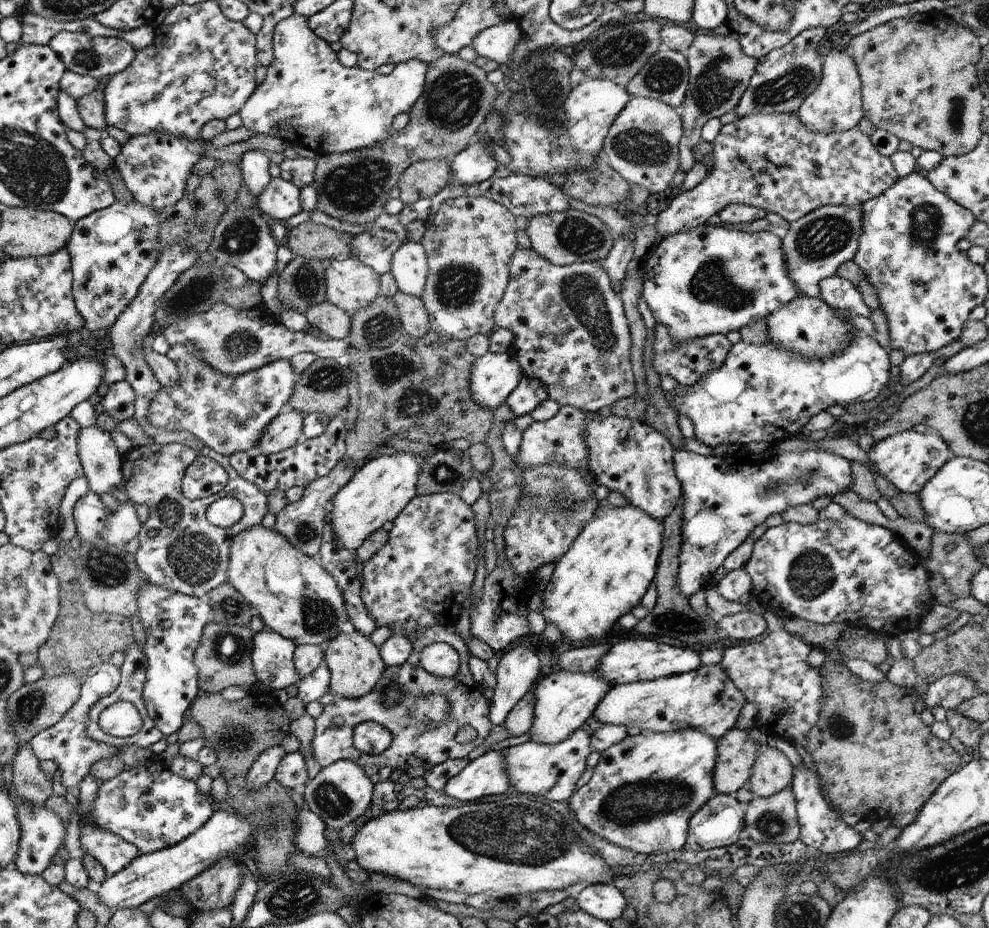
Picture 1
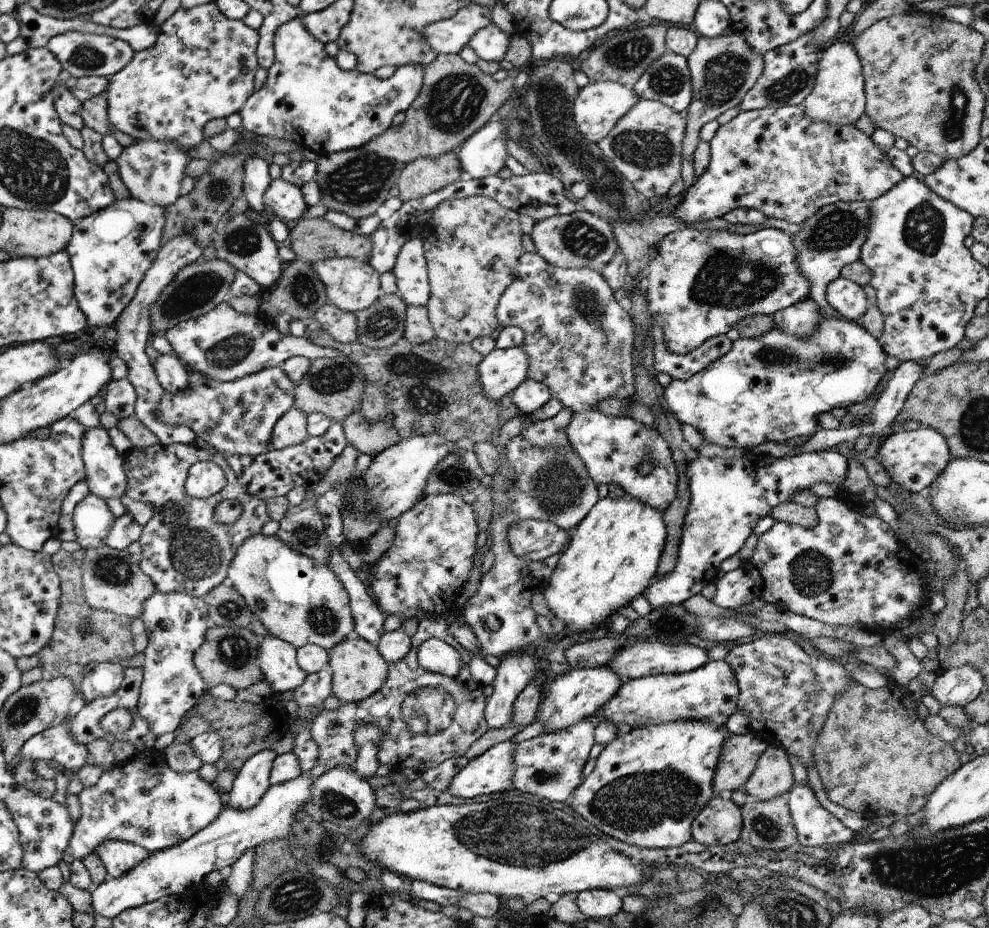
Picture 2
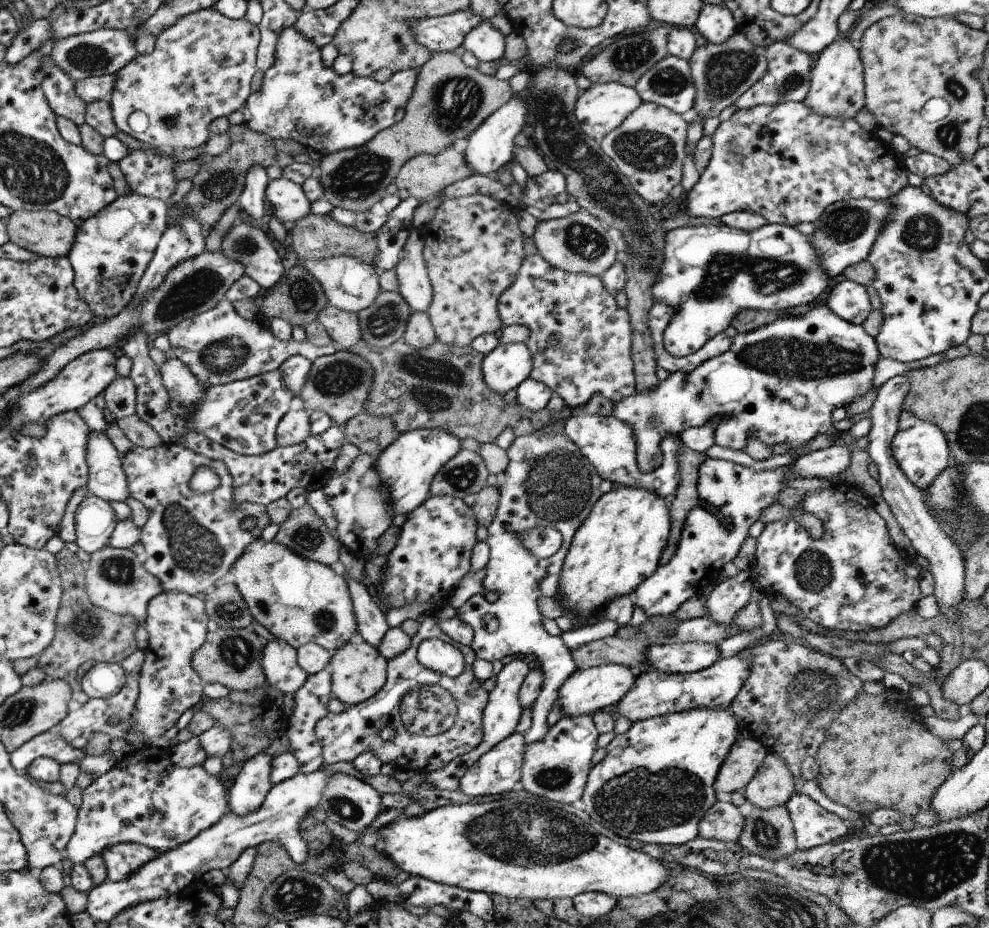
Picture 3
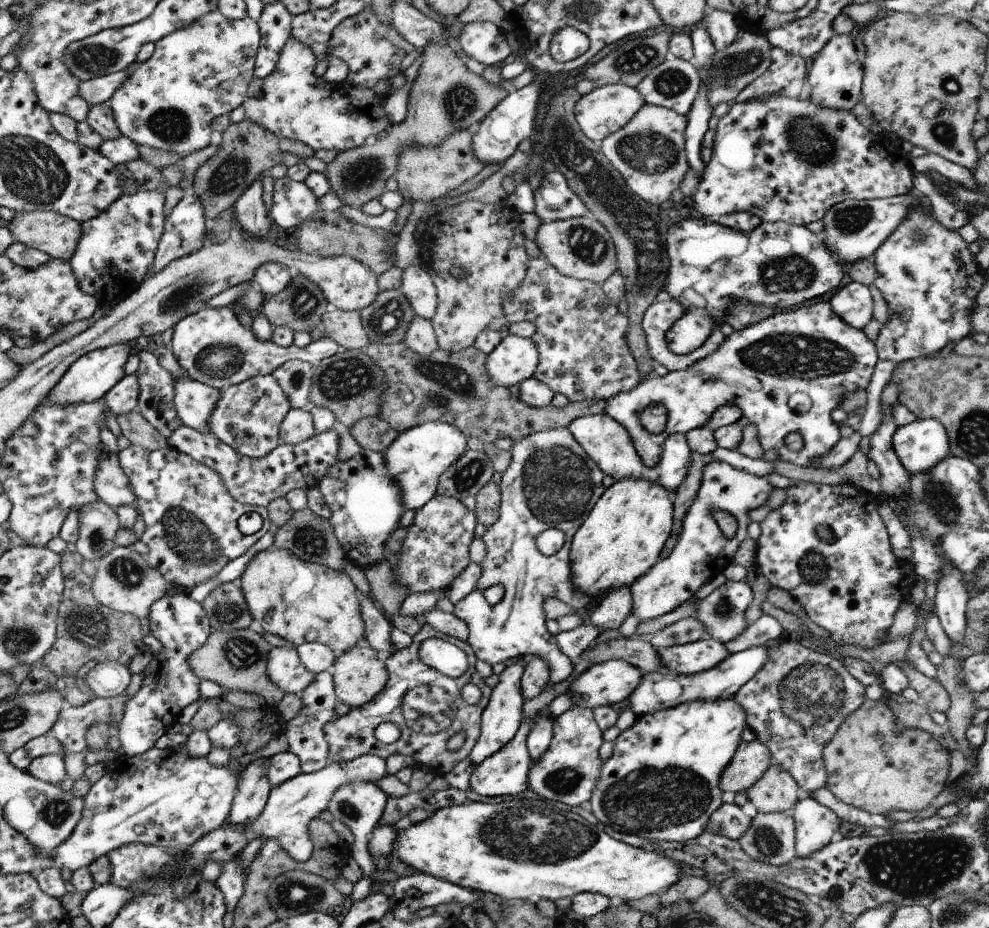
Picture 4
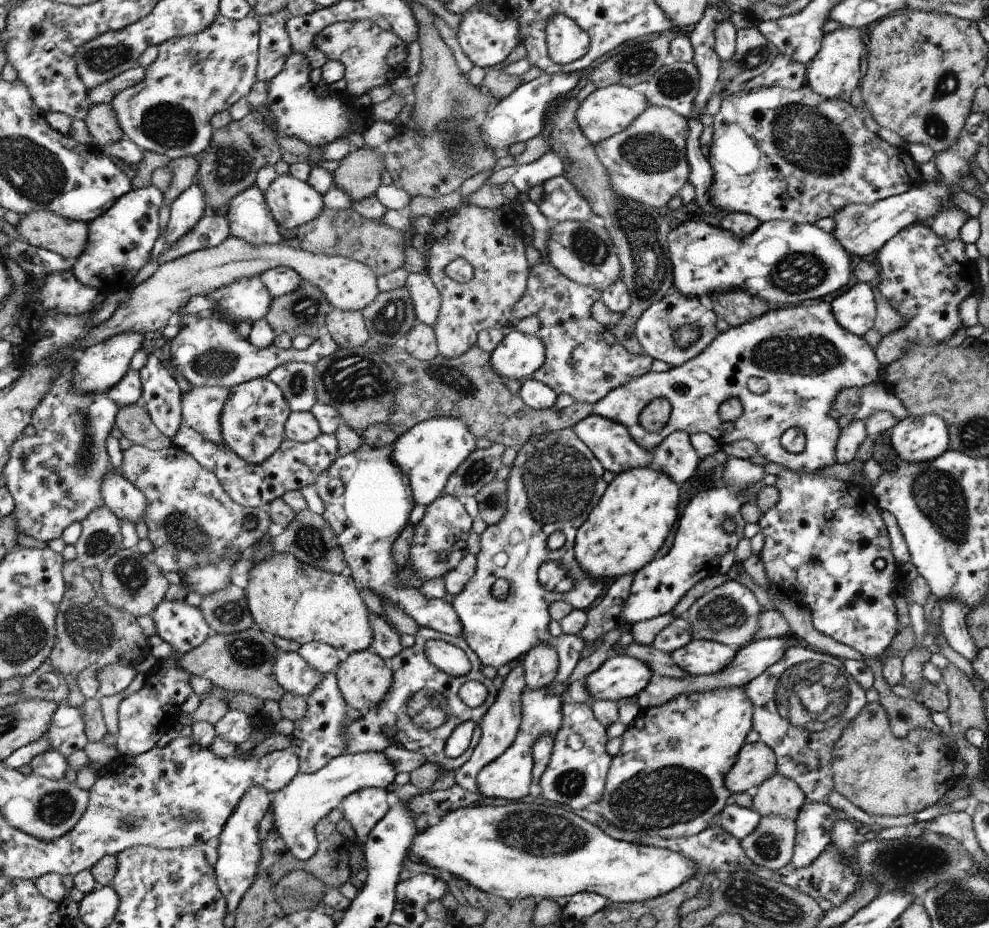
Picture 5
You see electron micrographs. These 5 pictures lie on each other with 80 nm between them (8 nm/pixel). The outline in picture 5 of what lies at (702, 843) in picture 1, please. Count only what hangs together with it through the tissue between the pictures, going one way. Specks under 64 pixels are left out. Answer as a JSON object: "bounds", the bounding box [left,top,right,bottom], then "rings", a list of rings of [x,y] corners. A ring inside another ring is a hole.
{"bounds":[716,805,760,841],"rings":[[[726,805],[716,816],[719,818],[720,826],[732,835],[736,841],[746,838],[758,826],[760,813],[739,805]]]}

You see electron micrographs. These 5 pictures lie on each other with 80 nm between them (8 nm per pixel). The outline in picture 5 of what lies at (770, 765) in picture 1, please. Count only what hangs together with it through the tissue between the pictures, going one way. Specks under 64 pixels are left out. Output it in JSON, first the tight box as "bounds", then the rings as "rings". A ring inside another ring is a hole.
{"bounds":[752,772,806,822],"rings":[[[778,772],[759,784],[752,797],[753,806],[761,817],[774,815],[794,822],[806,801],[796,782]]]}

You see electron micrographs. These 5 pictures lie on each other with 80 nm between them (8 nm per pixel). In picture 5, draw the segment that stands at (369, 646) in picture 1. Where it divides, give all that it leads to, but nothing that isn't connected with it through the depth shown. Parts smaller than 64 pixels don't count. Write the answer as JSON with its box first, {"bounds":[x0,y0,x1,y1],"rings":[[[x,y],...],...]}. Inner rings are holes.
{"bounds":[334,648,393,712],"rings":[[[368,648],[342,658],[334,673],[348,706],[364,712],[381,704],[393,684],[392,671]]]}

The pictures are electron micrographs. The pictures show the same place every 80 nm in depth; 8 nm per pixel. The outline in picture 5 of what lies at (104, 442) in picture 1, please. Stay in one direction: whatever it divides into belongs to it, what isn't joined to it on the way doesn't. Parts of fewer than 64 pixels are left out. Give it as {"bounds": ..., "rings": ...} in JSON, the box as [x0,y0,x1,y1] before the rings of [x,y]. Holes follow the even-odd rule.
{"bounds":[102,469,147,525],"rings":[[[112,469],[102,482],[103,504],[118,518],[129,518],[134,525],[146,518],[147,502],[145,494],[129,479]]]}

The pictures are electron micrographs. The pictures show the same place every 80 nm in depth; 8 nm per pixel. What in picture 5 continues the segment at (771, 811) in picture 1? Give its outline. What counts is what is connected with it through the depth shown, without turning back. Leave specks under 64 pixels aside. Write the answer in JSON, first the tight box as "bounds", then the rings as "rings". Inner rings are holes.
{"bounds":[741,815,796,871],"rings":[[[774,815],[761,817],[758,826],[741,840],[741,845],[754,864],[777,871],[791,862],[796,833],[793,820]]]}

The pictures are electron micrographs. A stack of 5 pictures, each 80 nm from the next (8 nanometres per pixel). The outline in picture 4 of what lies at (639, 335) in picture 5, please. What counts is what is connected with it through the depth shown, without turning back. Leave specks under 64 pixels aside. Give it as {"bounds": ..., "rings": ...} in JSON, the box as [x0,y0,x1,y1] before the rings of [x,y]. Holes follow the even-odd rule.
{"bounds":[642,296,725,371],"rings":[[[662,296],[646,310],[642,319],[649,353],[654,362],[662,364],[669,371],[687,369],[695,362],[713,353],[725,340],[720,326],[716,326],[704,344],[687,355],[674,354],[667,345],[666,332],[685,313],[680,301]]]}

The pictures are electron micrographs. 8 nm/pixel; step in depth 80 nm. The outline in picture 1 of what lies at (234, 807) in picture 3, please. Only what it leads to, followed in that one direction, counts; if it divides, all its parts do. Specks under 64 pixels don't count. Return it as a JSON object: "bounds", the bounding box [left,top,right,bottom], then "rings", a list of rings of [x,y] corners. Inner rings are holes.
{"bounds":[246,745,287,793],"rings":[[[276,745],[265,753],[260,754],[255,765],[251,767],[250,774],[246,777],[248,792],[255,793],[264,784],[271,782],[275,778],[276,770],[282,765],[285,757],[287,757],[286,750],[280,745]]]}

